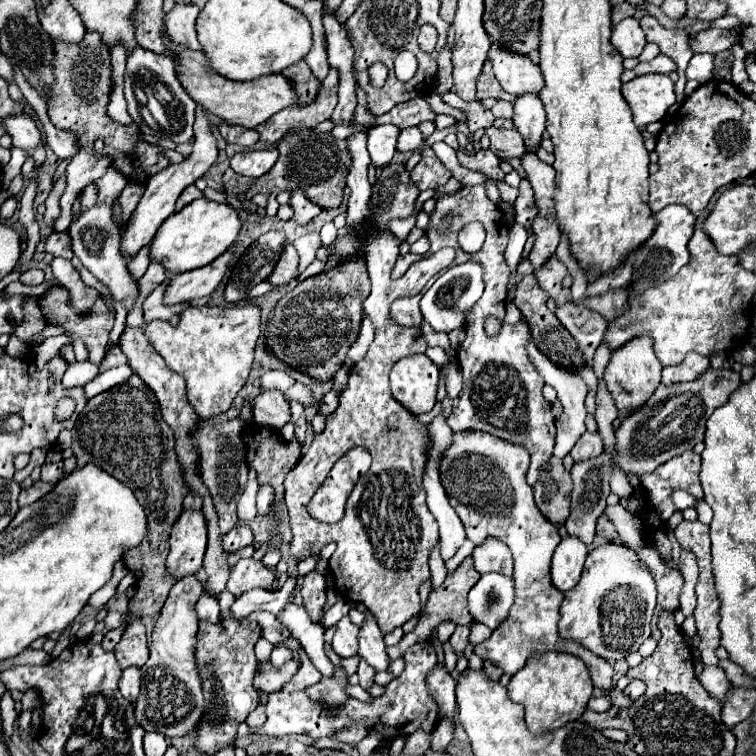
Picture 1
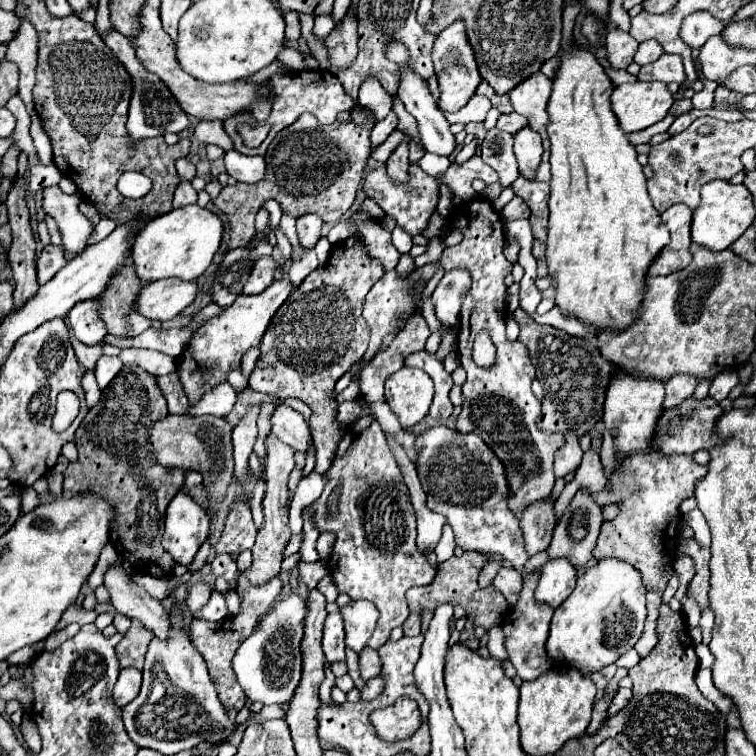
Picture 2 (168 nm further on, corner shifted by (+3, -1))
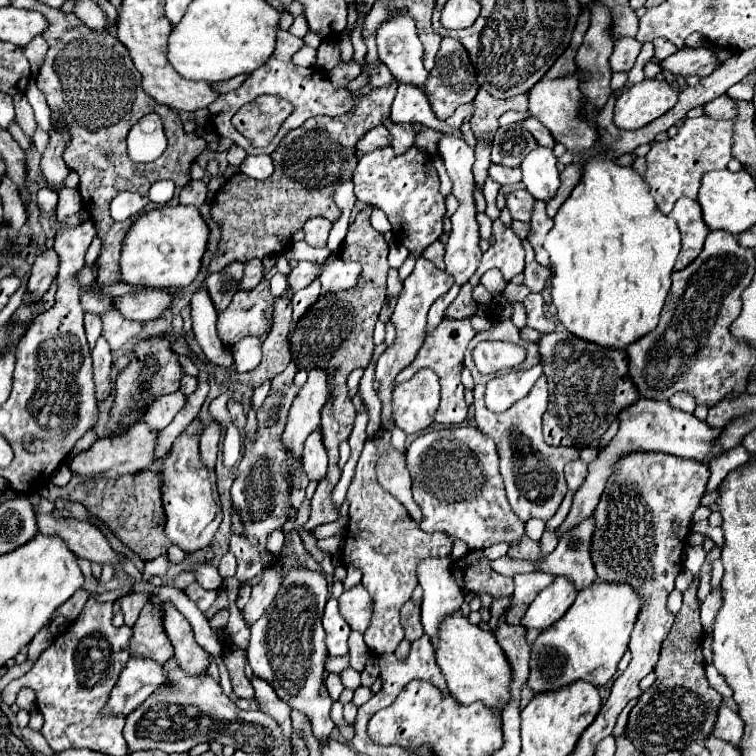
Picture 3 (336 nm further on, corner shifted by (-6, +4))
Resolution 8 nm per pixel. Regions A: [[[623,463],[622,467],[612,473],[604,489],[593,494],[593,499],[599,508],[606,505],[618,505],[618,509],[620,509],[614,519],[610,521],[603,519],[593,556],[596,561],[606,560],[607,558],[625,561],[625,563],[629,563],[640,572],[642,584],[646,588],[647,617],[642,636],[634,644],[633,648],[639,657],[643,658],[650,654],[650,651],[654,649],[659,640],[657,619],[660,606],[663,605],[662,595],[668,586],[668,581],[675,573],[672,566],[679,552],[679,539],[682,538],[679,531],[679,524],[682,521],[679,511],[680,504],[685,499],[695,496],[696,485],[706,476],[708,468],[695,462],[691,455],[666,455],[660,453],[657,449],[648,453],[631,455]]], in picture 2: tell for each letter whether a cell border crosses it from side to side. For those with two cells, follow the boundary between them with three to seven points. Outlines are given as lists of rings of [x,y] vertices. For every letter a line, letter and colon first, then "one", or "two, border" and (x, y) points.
A: one

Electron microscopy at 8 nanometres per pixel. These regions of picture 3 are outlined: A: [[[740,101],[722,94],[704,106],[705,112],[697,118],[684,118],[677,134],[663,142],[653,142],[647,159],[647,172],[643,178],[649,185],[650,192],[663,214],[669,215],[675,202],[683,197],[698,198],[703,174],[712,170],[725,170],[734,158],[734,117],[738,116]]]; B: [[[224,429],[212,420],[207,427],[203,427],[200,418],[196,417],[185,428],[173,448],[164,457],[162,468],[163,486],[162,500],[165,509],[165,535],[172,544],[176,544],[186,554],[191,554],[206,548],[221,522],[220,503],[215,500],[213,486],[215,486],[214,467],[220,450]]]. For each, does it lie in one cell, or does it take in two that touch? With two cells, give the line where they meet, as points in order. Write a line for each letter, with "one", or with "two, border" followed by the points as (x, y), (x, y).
A: two, border (704, 114), (716, 118), (733, 119)
B: two, border (204, 427), (199, 435), (199, 459), (209, 470), (213, 471)

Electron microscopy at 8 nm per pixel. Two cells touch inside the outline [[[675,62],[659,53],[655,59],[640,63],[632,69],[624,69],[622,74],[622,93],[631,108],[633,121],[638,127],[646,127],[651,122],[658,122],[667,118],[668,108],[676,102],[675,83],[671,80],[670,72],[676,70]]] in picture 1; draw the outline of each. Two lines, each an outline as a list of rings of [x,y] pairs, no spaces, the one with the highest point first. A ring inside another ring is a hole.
[[[659,53],[655,59],[649,62],[637,64],[637,66],[632,69],[624,69],[622,83],[629,82],[633,80],[633,78],[637,78],[637,76],[644,76],[644,74],[670,74],[670,72],[673,72],[676,68],[677,65],[675,65],[675,62],[673,62],[669,56]]]
[[[644,74],[622,83],[623,98],[631,108],[638,127],[667,118],[668,108],[676,102],[675,83],[668,74]]]

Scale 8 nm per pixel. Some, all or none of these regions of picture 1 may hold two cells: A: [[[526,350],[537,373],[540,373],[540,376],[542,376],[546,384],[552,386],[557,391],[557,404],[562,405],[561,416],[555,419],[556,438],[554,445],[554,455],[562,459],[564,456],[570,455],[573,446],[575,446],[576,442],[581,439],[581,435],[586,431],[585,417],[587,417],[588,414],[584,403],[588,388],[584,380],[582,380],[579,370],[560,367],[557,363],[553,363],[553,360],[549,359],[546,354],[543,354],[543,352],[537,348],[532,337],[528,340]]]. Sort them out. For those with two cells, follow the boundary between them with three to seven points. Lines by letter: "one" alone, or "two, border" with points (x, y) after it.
A: one

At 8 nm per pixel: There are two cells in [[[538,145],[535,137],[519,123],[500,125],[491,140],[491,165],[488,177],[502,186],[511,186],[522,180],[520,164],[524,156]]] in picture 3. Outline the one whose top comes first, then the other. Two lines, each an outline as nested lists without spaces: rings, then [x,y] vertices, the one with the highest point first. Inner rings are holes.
[[[519,123],[500,125],[491,140],[491,162],[511,168],[520,167],[523,157],[536,145],[535,137]]]
[[[491,163],[488,168],[488,177],[502,186],[511,186],[522,180],[522,171],[520,167],[507,167],[501,164]]]

